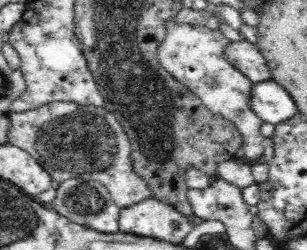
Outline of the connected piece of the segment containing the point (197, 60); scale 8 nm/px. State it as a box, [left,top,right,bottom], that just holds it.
[158,16,265,166]

